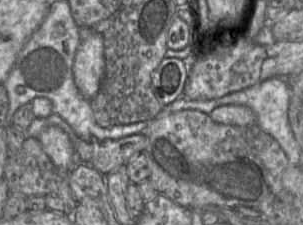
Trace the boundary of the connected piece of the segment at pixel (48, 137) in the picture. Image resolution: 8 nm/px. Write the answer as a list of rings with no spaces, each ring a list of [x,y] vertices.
[[[48,126],[38,137],[42,149],[60,169],[72,171],[81,163],[69,135],[57,126]]]

